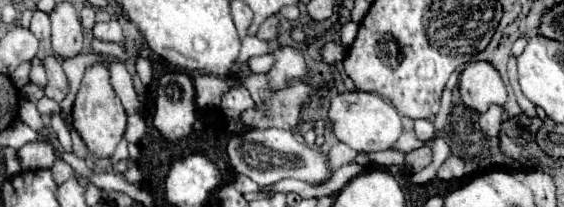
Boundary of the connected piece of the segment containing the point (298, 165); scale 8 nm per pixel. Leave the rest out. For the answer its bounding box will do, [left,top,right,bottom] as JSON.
[226,129,328,187]

